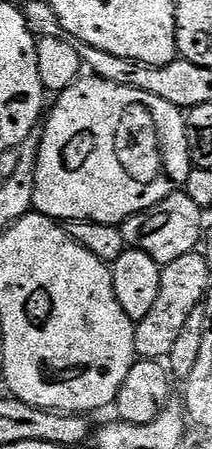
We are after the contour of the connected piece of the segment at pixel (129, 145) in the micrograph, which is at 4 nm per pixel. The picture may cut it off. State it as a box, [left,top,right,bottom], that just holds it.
[33,73,191,224]

